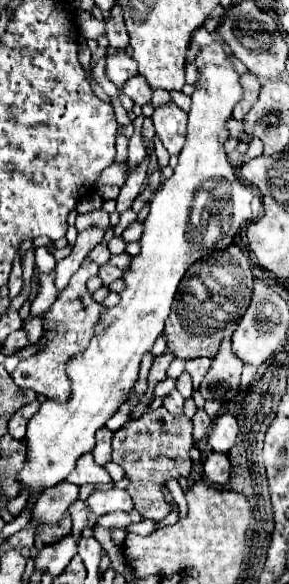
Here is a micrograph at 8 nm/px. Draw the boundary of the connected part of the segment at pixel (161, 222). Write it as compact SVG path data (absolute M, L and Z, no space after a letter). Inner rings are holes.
M217 38L213 44L199 50L195 64L199 78L197 90L191 96L193 104L189 110L187 140L173 176L163 182L149 204L151 210L139 240L141 252L133 258L131 268L127 270L127 288L121 292L121 302L103 314L87 350L67 364L67 374L71 376L71 400L67 404L57 400L43 402L39 412L27 424L27 460L23 470L17 472L17 478L23 486L29 486L31 492L63 482L75 468L79 456L91 452L95 446L95 432L117 412L127 400L127 392L137 382L139 362L163 332L171 302L187 268L203 256L233 244L243 224L253 218L253 188L241 184L223 148L229 138L227 122L233 106L243 98L231 52L225 42ZM209 182L213 182L213 224L203 230L201 224L197 224L197 228L191 224L191 210L197 192Z

